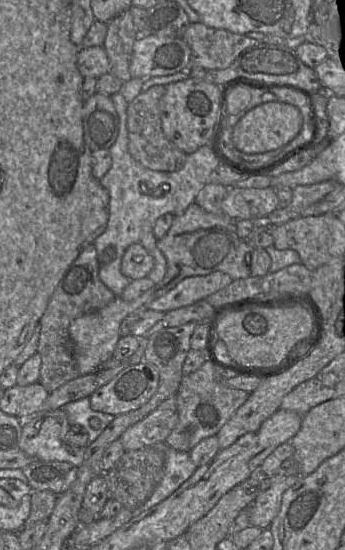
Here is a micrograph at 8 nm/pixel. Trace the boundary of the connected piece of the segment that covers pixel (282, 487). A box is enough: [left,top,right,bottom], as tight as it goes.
[247,474,300,529]

